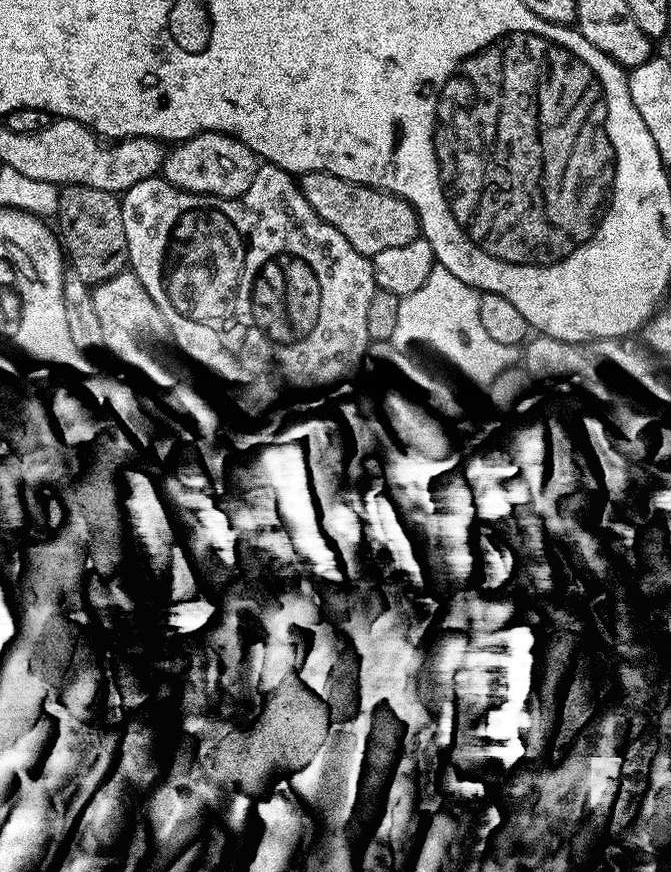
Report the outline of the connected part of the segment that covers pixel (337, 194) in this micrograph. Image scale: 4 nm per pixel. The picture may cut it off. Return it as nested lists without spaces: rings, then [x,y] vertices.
[[[305,172],[298,183],[306,202],[314,206],[314,214],[345,235],[346,242],[350,242],[358,254],[370,258],[382,254],[382,250],[406,246],[406,242],[414,242],[421,235],[420,223],[411,203],[393,192],[383,192],[379,186],[346,182],[346,178],[325,172]]]

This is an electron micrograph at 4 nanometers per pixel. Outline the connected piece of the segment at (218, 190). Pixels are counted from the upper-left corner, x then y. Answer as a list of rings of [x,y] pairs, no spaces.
[[[203,132],[177,143],[164,158],[162,175],[184,192],[197,192],[203,196],[241,196],[250,190],[258,167],[258,158],[241,140],[221,132]]]

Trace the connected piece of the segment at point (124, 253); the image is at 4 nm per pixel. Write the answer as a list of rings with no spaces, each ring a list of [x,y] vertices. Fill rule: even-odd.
[[[77,184],[61,187],[54,220],[58,225],[58,235],[67,263],[71,271],[82,278],[82,282],[95,286],[114,278],[129,267],[126,230],[122,226],[122,206],[117,193]]]

